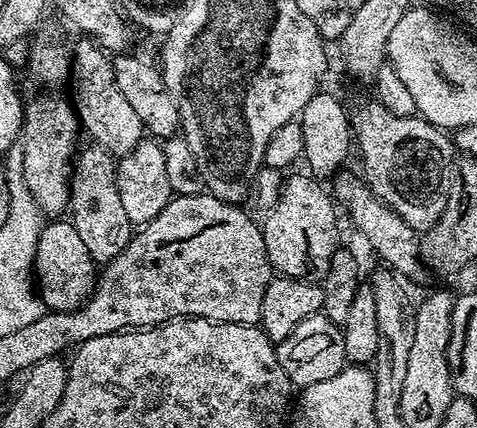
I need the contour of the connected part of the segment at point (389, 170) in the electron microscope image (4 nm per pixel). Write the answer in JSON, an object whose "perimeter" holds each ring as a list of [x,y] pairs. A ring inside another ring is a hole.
{"perimeter":[[[375,100],[364,102],[350,114],[350,121],[354,131],[354,142],[364,153],[364,166],[368,169],[366,181],[368,187],[378,195],[383,202],[410,228],[418,232],[426,232],[438,224],[446,204],[450,200],[452,184],[456,181],[456,168],[458,165],[458,151],[453,139],[439,126],[430,124],[426,119],[419,116],[394,116],[390,108],[382,108],[382,104]]]}

